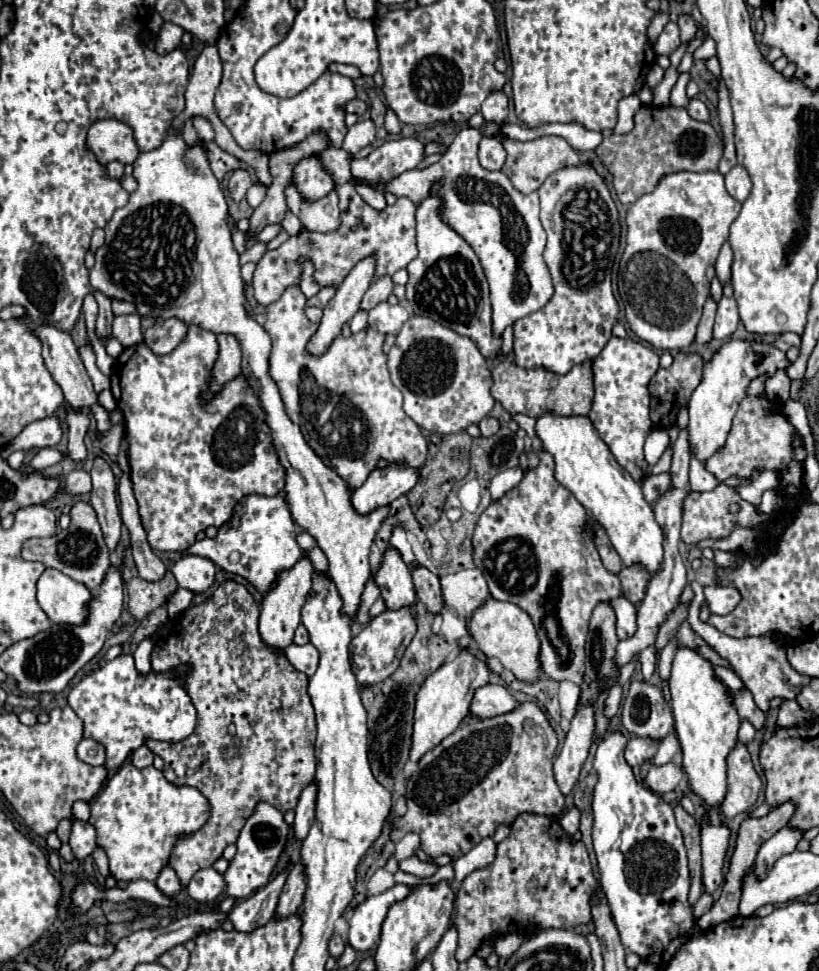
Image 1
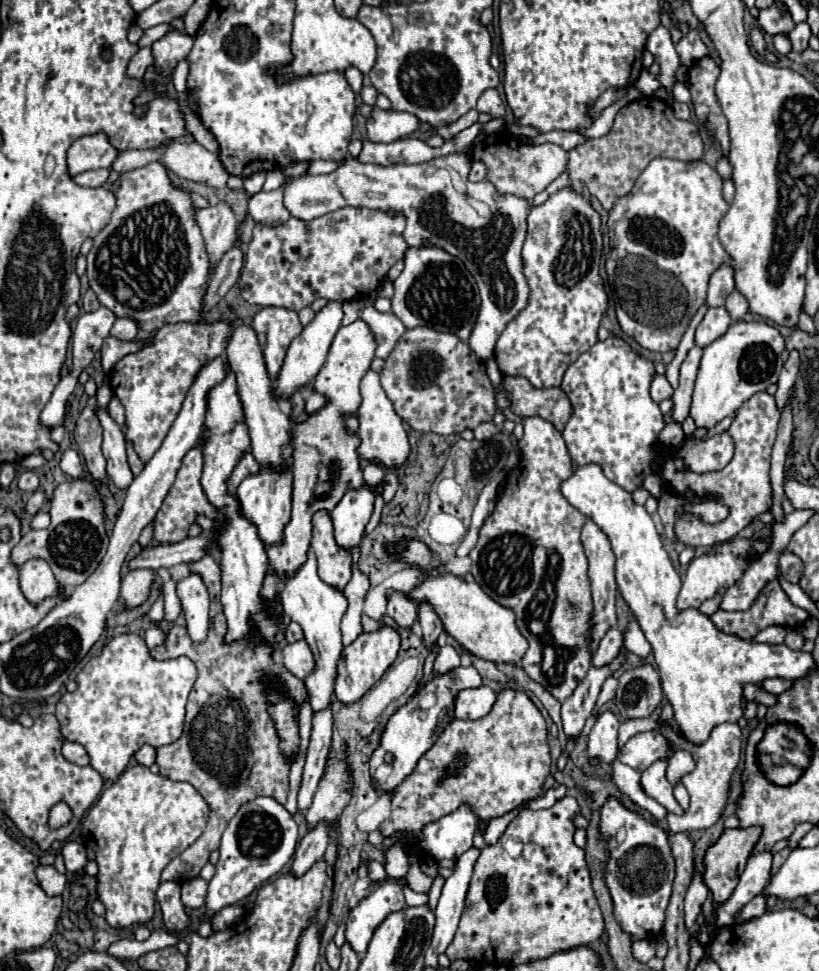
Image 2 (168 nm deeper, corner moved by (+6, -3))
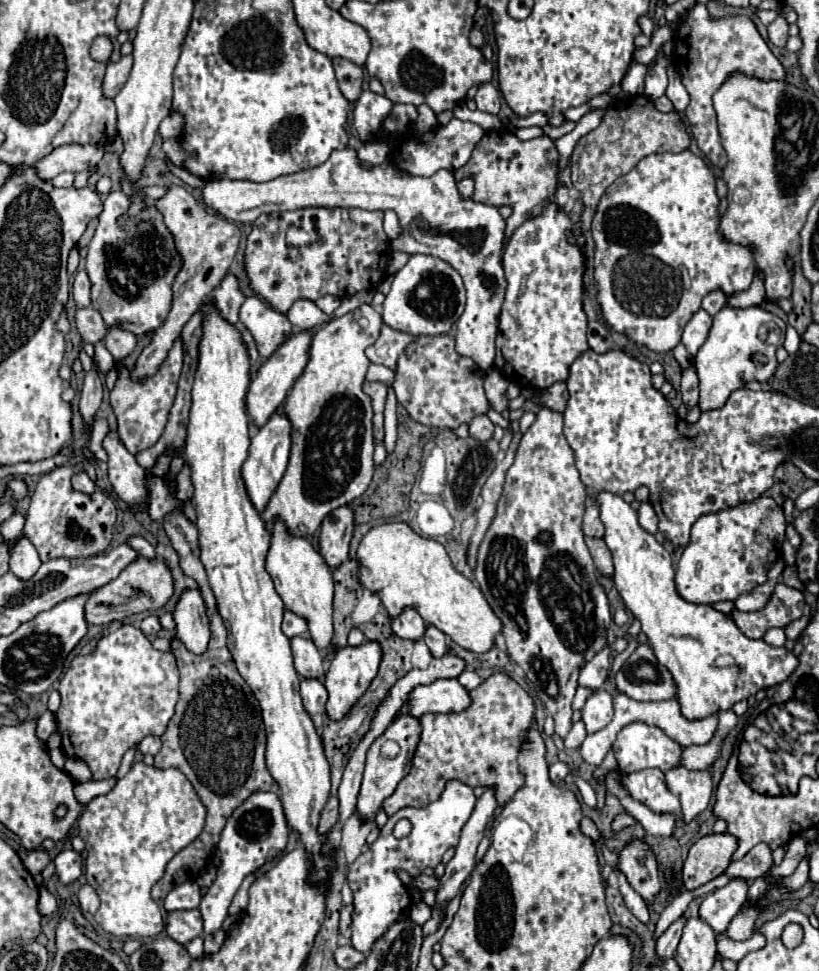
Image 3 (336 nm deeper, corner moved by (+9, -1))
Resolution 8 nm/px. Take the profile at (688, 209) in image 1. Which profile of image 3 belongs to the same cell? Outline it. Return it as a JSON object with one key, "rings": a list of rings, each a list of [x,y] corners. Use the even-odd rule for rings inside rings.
{"rings":[[[683,150],[679,154],[651,154],[645,156],[631,172],[627,172],[625,176],[617,178],[607,192],[603,194],[603,198],[597,204],[595,216],[593,216],[593,240],[595,240],[595,260],[593,260],[593,268],[595,268],[595,286],[597,286],[597,302],[601,306],[601,316],[603,320],[619,334],[625,334],[629,340],[647,346],[653,352],[669,352],[673,350],[679,342],[681,342],[681,332],[685,328],[685,324],[691,320],[691,316],[701,308],[701,300],[705,294],[713,292],[713,290],[721,290],[727,298],[743,292],[751,286],[753,282],[753,274],[755,274],[755,264],[751,258],[751,274],[749,274],[749,248],[739,246],[735,242],[727,242],[721,234],[719,234],[719,214],[717,214],[717,206],[719,206],[719,198],[715,192],[715,176],[713,172],[707,168],[707,164],[695,156],[689,150]]]}

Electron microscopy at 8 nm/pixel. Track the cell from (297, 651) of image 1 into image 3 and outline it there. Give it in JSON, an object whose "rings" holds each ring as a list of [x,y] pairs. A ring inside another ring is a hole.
{"rings":[[[295,636],[295,638],[291,638],[291,648],[293,648],[295,670],[305,678],[323,680],[323,676],[325,676],[323,654],[313,644],[313,640],[307,636]]]}

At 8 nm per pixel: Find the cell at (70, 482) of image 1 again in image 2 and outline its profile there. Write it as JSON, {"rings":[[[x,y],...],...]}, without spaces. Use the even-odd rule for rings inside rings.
{"rings":[[[36,490],[36,492],[32,492],[32,496],[26,502],[26,512],[28,514],[38,514],[46,504],[48,504],[46,494],[42,490]]]}

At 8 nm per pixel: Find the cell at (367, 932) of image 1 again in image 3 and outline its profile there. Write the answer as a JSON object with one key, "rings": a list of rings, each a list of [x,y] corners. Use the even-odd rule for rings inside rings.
{"rings":[[[451,780],[447,782],[443,794],[423,806],[423,808],[413,808],[407,806],[393,816],[389,816],[387,824],[381,828],[379,838],[369,846],[367,852],[363,852],[349,870],[349,884],[353,890],[353,948],[357,948],[363,954],[369,954],[373,944],[389,930],[389,926],[399,918],[399,914],[411,906],[411,894],[407,892],[405,884],[399,880],[397,872],[407,872],[411,878],[419,876],[425,868],[437,866],[445,854],[445,850],[453,844],[457,846],[459,834],[463,824],[469,820],[471,812],[475,808],[475,794],[473,788],[467,786],[465,782]],[[407,818],[413,824],[413,830],[407,838],[397,840],[393,836],[393,826],[397,820]]]}

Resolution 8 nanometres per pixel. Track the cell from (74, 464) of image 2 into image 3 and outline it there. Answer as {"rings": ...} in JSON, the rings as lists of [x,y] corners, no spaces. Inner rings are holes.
{"rings":[[[85,472],[73,476],[73,486],[75,486],[75,490],[85,492],[85,494],[93,494],[95,492],[95,482]]]}

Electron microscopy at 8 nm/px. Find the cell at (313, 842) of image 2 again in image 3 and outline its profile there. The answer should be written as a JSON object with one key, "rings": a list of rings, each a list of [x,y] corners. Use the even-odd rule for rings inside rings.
{"rings":[[[331,796],[329,802],[325,804],[323,812],[321,812],[321,820],[319,820],[319,832],[329,832],[331,826],[335,826],[335,822],[339,820],[339,800],[337,796]]]}

